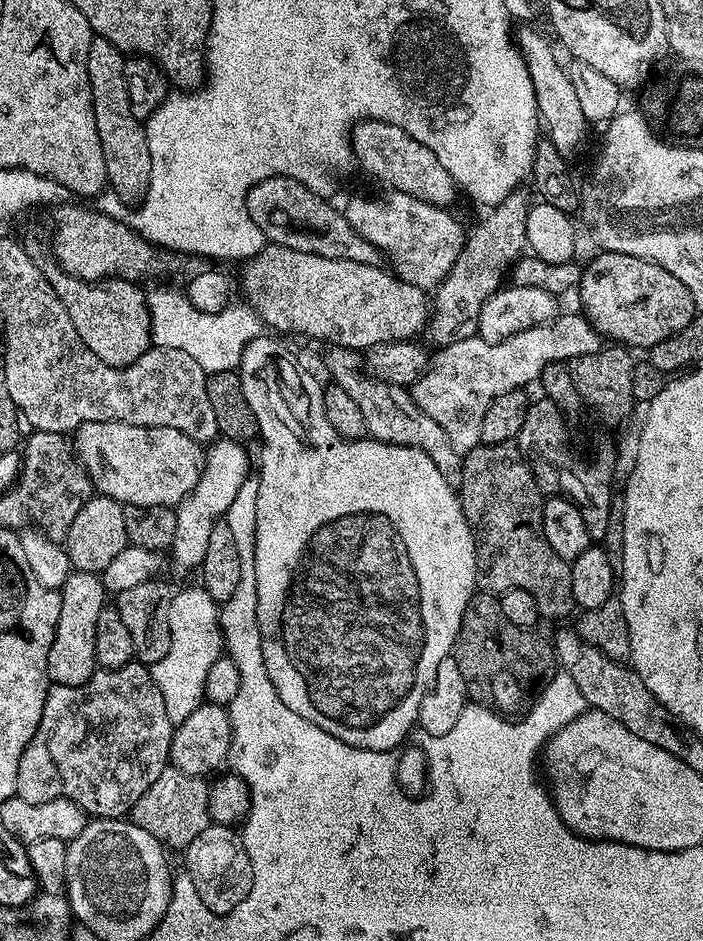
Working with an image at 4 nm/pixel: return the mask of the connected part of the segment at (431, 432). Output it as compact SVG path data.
M329 347L328 351L328 372L331 383L342 386L354 402L358 402L358 410L362 410L362 418L366 422L368 436L374 440L380 440L383 444L397 444L398 446L410 446L422 450L438 466L442 478L450 487L459 489L462 482L462 466L464 461L461 453L450 446L450 438L430 414L426 414L414 402L411 391L405 385L391 384L377 380L362 367L362 356L359 351L351 348Z

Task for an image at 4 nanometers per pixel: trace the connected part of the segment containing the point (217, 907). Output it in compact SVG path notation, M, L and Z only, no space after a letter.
M209 823L208 828L202 830L202 834L198 834L198 838L194 838L194 842L190 842L182 852L182 856L184 856L183 871L190 878L190 882L194 882L196 896L202 898L202 902L206 902L209 913L220 918L235 912L252 889L252 867L250 866L246 840L239 831L237 831L238 833L236 831L235 827L226 824Z

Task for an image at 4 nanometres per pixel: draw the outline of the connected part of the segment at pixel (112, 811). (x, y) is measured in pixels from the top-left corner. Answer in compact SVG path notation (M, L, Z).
M133 662L121 668L100 668L82 686L52 684L46 694L42 722L18 762L16 795L26 802L66 798L79 804L89 817L119 820L154 786L158 774L169 767L174 725L166 714L162 693L151 677L149 665Z

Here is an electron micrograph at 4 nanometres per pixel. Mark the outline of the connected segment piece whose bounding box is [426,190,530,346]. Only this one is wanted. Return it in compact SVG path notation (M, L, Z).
M520 190L511 192L501 204L489 207L485 211L488 213L477 222L476 229L467 233L464 248L458 254L452 272L435 289L426 329L429 345L443 346L477 335L478 314L482 314L482 306L500 291L512 265L525 255L528 248L526 214L530 200L522 193Z

